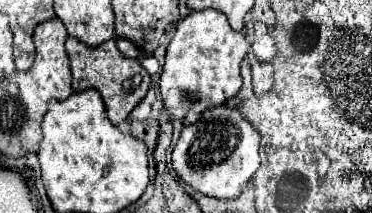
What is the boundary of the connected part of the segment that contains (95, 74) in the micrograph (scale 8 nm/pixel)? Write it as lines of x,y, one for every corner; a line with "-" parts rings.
68,37
66,41
66,53
70,57
70,69
72,69
72,89
74,91
86,91
86,89
96,89
106,105
108,119
112,125
118,125
128,119
132,109
146,97
150,89
150,77
146,69
130,57
124,57
116,41
110,39
102,43
100,47
86,47
84,43
78,43
78,39

